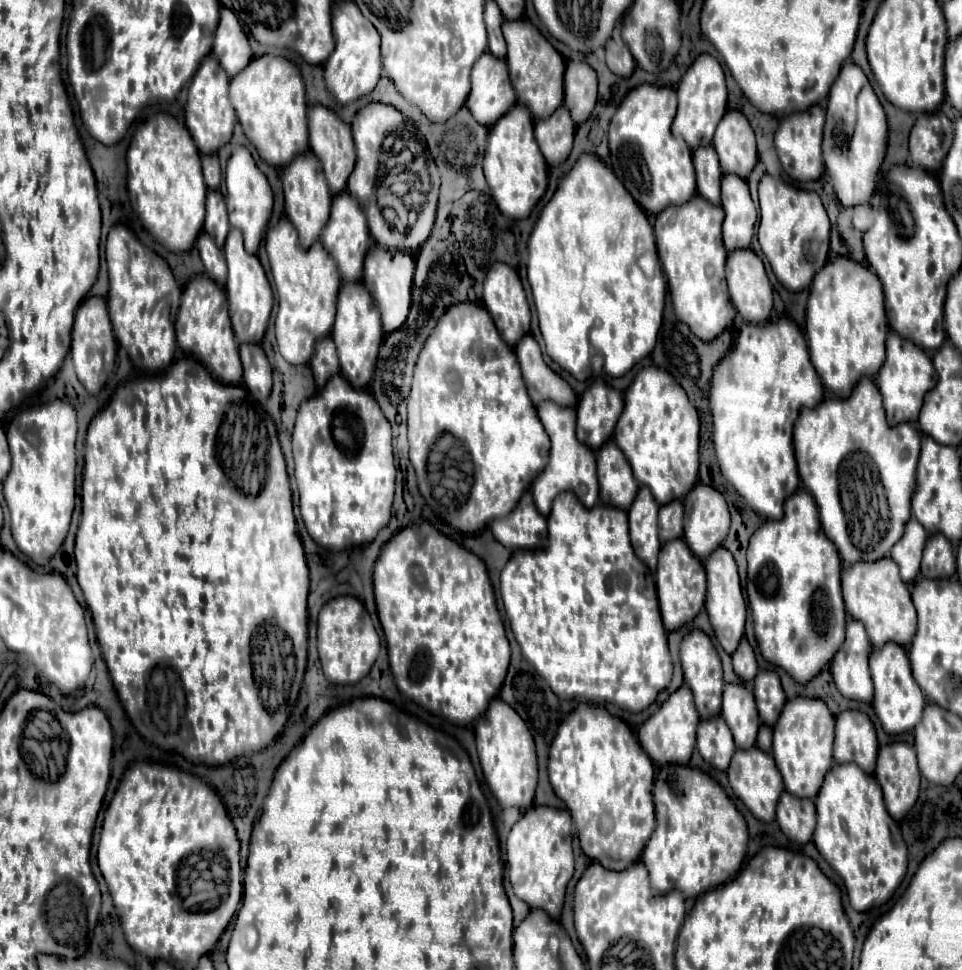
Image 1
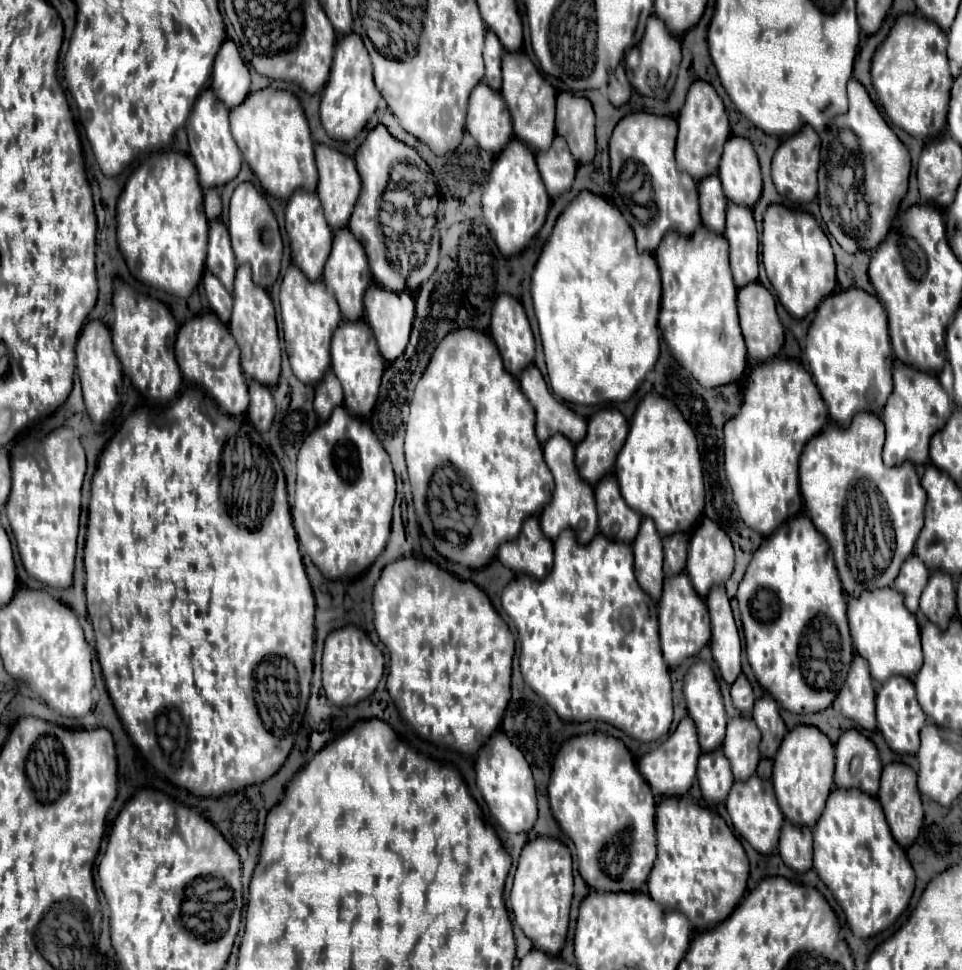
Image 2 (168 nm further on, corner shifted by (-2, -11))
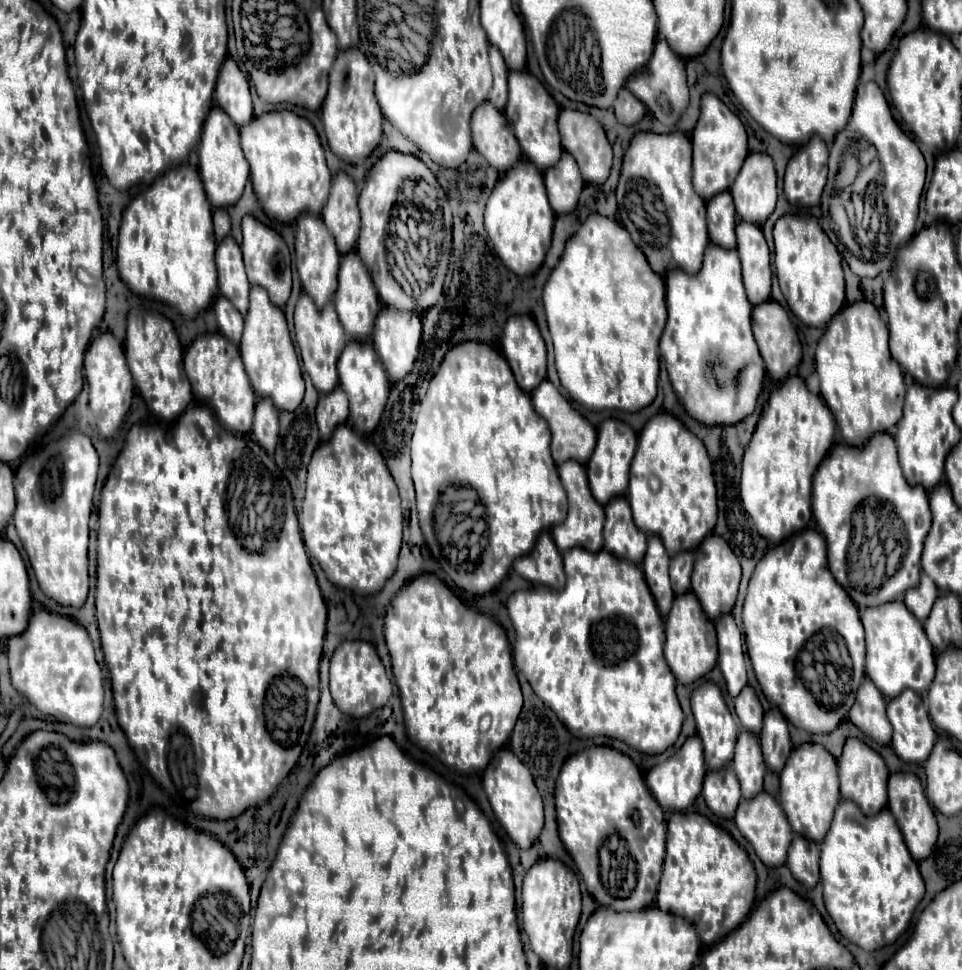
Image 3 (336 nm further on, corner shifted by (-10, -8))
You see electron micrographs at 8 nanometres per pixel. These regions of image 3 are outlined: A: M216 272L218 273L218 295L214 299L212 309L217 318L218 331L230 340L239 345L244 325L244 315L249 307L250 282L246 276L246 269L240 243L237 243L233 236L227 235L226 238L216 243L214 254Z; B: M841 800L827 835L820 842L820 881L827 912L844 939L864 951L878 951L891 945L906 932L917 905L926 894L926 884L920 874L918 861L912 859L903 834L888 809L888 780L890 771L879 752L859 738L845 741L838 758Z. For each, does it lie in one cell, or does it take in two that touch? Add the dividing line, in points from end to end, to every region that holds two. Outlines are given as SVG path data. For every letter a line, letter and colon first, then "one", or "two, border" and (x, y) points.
A: two, border (219, 294), (226, 297), (243, 315)
B: two, border (841, 799), (850, 799), (855, 802), (858, 808), (867, 815), (872, 815), (886, 806)

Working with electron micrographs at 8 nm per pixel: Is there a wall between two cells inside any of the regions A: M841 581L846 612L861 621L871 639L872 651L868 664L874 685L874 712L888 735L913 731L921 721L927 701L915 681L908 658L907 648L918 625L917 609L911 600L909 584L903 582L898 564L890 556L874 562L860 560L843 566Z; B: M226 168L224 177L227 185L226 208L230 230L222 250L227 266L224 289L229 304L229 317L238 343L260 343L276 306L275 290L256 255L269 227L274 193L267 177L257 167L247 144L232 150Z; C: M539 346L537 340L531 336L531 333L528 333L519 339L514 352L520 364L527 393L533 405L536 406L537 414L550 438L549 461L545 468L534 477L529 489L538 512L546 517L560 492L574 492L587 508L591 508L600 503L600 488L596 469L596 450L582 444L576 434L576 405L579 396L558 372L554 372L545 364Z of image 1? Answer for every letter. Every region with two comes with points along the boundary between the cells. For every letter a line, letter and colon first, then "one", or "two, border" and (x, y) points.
A: two, border (872, 647), (879, 647), (887, 641), (895, 641), (906, 648)
B: two, border (230, 227), (234, 226), (241, 231), (244, 247), (250, 253), (255, 254)
C: two, border (536, 407), (546, 399), (550, 399), (560, 405), (575, 407)

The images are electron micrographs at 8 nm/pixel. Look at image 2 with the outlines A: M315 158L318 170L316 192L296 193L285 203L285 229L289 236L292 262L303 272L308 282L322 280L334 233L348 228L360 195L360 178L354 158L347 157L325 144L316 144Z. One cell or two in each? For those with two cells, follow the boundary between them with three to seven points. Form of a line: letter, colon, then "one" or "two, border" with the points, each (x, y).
A: two, border (315, 192), (322, 207), (323, 218), (333, 233)

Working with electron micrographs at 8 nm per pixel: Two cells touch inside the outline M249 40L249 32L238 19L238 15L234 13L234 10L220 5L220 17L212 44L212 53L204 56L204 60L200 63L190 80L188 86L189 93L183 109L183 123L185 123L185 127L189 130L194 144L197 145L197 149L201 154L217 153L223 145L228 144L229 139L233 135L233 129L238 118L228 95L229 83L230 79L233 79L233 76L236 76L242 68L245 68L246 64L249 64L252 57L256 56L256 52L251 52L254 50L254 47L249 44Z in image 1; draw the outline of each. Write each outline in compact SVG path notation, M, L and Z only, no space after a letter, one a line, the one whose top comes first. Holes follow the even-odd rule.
M220 5L220 17L212 44L212 54L217 57L219 64L233 79L246 64L249 64L256 52L249 44L249 32L245 29L238 15L227 6Z
M212 53L204 56L189 82L182 120L201 154L217 153L223 145L228 144L233 135L238 118L228 95L229 83L228 73Z

